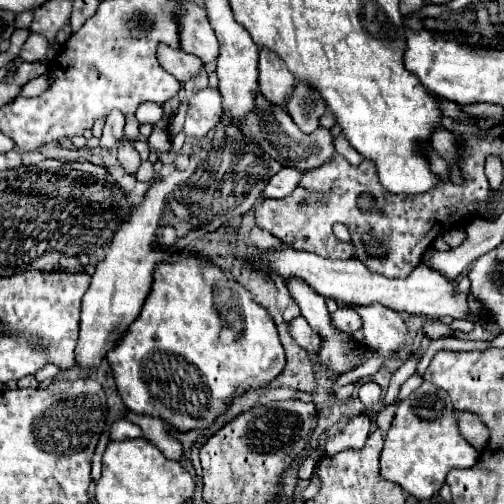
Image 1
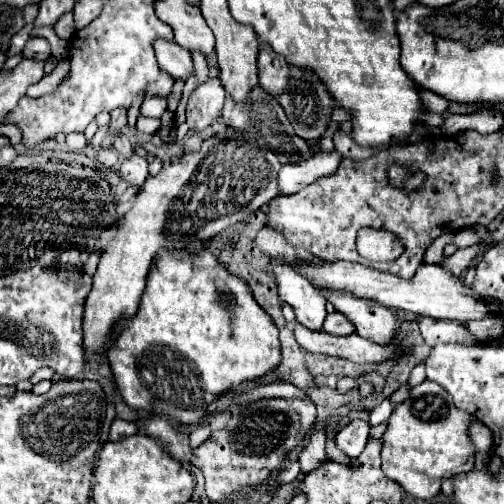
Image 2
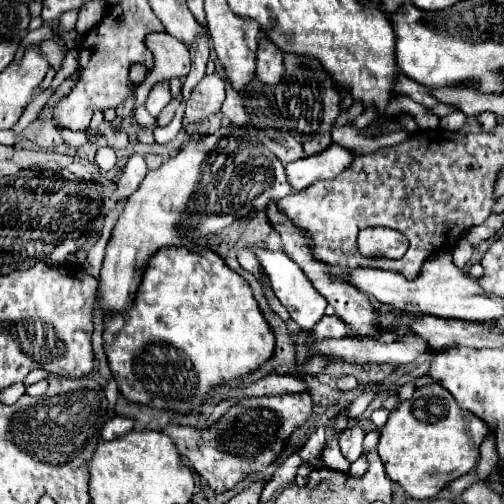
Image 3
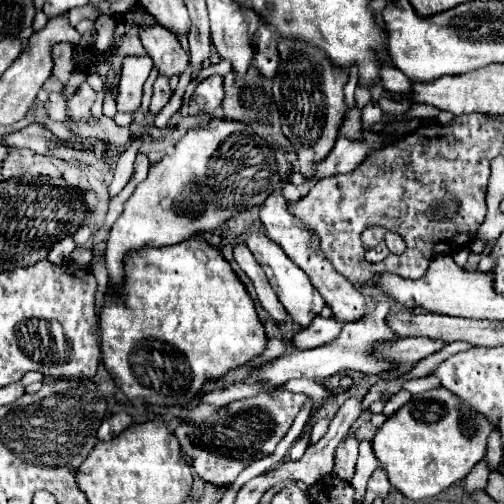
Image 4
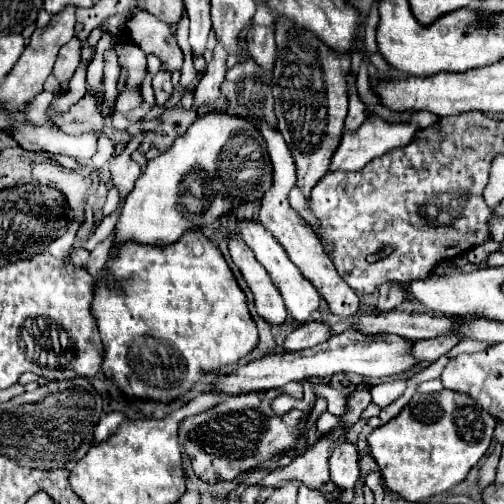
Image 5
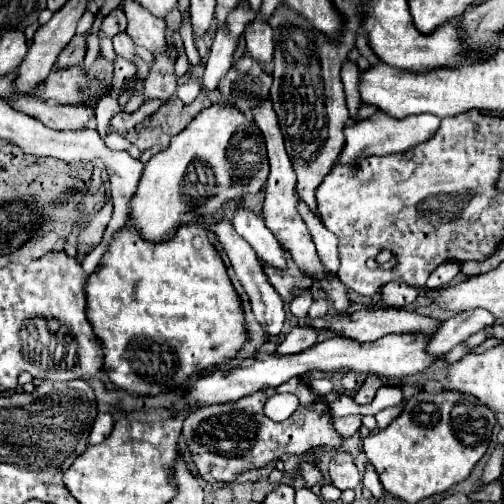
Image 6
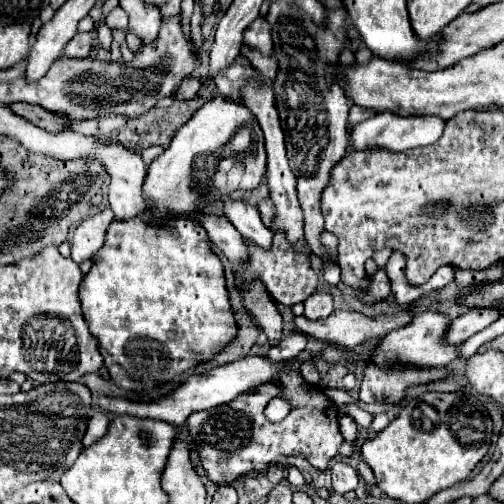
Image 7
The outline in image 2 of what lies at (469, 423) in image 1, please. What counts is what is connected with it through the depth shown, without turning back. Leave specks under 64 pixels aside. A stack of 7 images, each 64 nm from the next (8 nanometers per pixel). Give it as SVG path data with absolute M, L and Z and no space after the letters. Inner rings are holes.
M480 422L470 426L470 438L472 438L478 452L492 448L492 432L486 426L482 426Z

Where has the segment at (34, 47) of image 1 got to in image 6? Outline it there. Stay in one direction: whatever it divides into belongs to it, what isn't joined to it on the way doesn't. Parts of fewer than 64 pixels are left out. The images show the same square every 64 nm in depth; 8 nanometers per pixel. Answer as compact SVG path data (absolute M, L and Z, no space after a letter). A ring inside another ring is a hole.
M76 34L76 36L70 40L70 44L60 52L56 66L64 68L64 66L82 64L82 60L84 60L84 56L86 56L86 48L88 48L86 38L80 36L80 34Z

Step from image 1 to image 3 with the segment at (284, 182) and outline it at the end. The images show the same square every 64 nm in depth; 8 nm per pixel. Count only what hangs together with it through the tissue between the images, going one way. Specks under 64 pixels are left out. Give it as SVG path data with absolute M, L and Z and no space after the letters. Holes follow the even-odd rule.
M330 144L324 152L292 162L286 166L288 182L294 188L294 192L300 192L308 188L310 184L326 178L336 178L340 172L344 172L352 160L356 158L354 152L340 144Z

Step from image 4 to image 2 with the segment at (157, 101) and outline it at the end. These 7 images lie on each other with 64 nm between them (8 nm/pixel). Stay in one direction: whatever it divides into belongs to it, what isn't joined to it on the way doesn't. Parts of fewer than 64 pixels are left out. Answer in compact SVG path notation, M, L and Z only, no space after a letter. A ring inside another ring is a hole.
M152 96L148 100L144 100L142 108L140 108L140 114L144 116L152 116L152 118L160 118L164 112L166 112L168 104L166 104L166 98L158 98L158 96Z

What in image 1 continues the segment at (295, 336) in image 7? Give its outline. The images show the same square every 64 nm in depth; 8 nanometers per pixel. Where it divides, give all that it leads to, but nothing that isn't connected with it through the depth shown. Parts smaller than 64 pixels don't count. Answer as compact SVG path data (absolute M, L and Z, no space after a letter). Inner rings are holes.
M338 308L330 316L332 316L332 326L340 332L354 334L360 328L360 318L356 316L356 312L352 312L352 308Z

